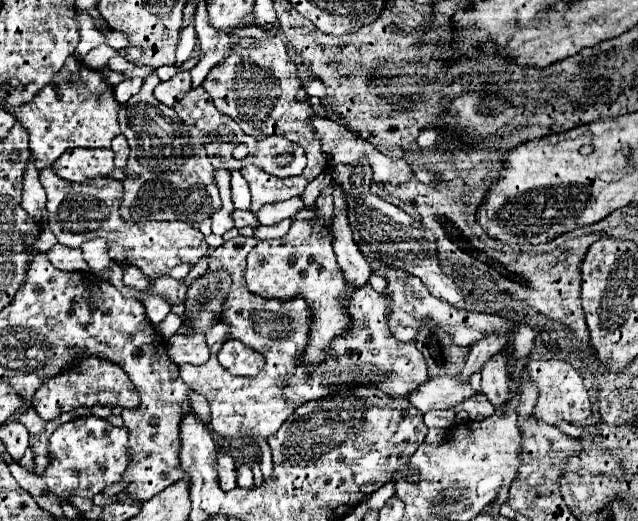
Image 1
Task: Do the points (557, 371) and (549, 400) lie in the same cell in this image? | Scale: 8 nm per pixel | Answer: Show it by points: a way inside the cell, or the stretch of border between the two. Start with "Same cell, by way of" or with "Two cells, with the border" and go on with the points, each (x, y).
Same cell, by way of (555, 386)

